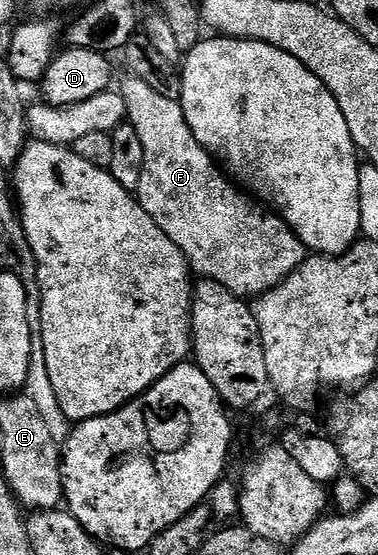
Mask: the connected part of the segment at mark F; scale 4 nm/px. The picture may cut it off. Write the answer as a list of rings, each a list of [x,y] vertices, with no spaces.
[[[125,76],[121,91],[127,107],[127,120],[137,130],[141,146],[145,149],[145,166],[141,170],[141,182],[137,189],[137,199],[145,214],[149,214],[149,218],[153,218],[153,222],[157,222],[157,226],[161,226],[161,230],[173,238],[196,277],[217,282],[234,296],[264,296],[285,282],[285,278],[289,278],[289,274],[293,274],[293,270],[297,270],[297,266],[301,266],[309,255],[301,238],[297,238],[282,216],[252,198],[246,191],[240,190],[228,179],[224,169],[217,166],[215,157],[203,149],[197,138],[193,138],[193,130],[189,130],[189,122],[185,122],[180,101],[170,101],[137,76]]]

